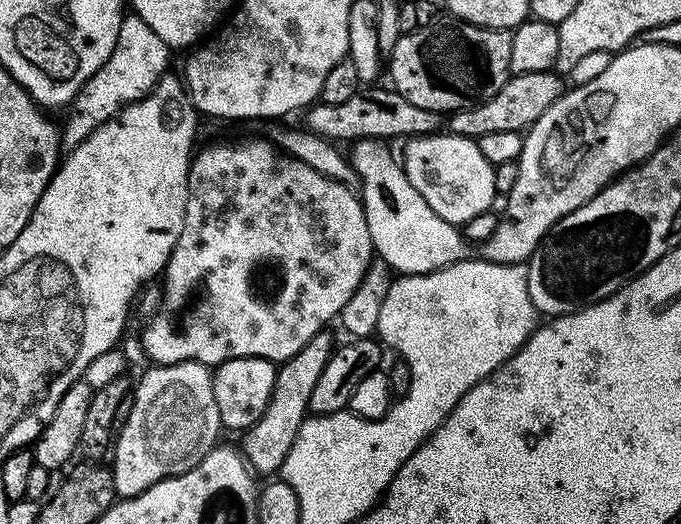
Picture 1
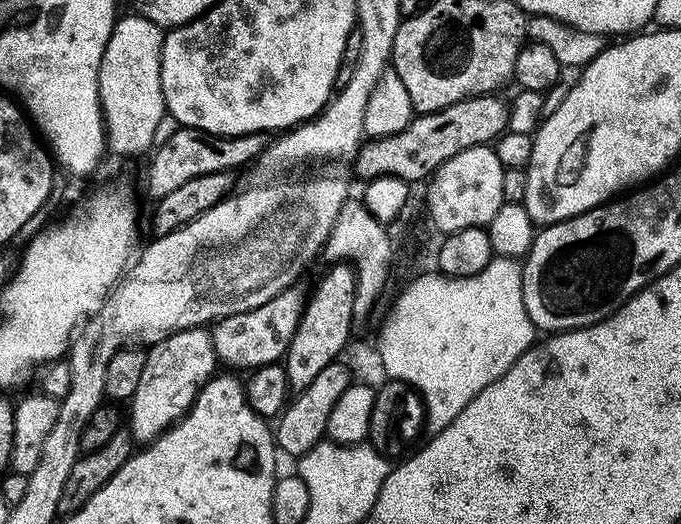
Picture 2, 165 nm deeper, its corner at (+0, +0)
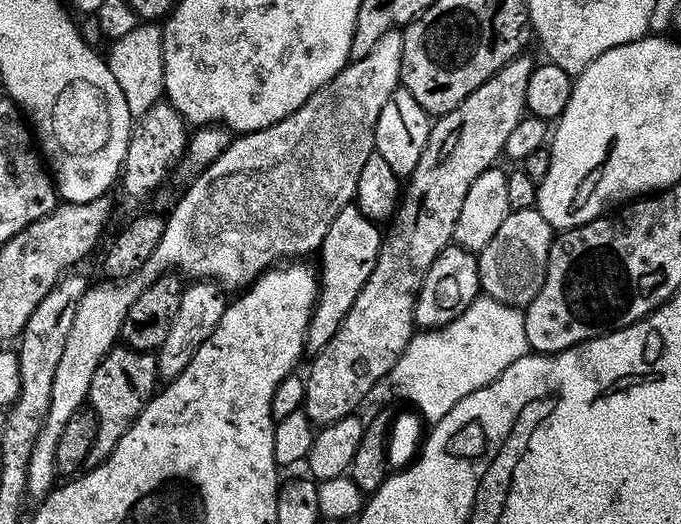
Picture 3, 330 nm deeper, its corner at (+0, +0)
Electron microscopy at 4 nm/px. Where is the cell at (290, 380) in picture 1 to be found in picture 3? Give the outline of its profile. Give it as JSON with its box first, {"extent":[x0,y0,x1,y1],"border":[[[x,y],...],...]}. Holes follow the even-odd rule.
{"extent":[306,203,382,354],"border":[[[355,203],[347,204],[338,210],[338,218],[330,222],[330,230],[326,230],[326,238],[318,249],[318,287],[316,304],[312,308],[312,317],[308,323],[308,339],[306,348],[315,354],[338,334],[338,326],[350,314],[350,306],[354,306],[354,298],[358,298],[358,290],[366,286],[366,278],[370,278],[370,270],[374,270],[374,262],[378,258],[382,232],[377,221],[371,220],[356,207]]]}

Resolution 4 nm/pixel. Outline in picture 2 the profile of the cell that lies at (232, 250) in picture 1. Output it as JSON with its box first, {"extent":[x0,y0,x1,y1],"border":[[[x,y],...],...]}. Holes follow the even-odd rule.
{"extent":[210,286,306,370],"border":[[[296,286],[287,288],[282,294],[270,298],[266,306],[258,306],[246,314],[234,314],[224,320],[215,321],[210,335],[217,361],[221,365],[229,364],[232,367],[229,369],[232,370],[240,370],[236,368],[255,370],[263,364],[283,361],[306,303],[305,293],[300,293],[298,289]]]}

